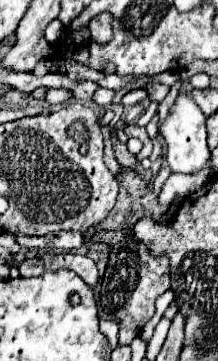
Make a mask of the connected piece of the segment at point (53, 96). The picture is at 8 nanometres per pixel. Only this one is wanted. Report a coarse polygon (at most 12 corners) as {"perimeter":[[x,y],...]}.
{"perimeter":[[70,90],[46,92],[48,104],[62,104],[72,96]]}

